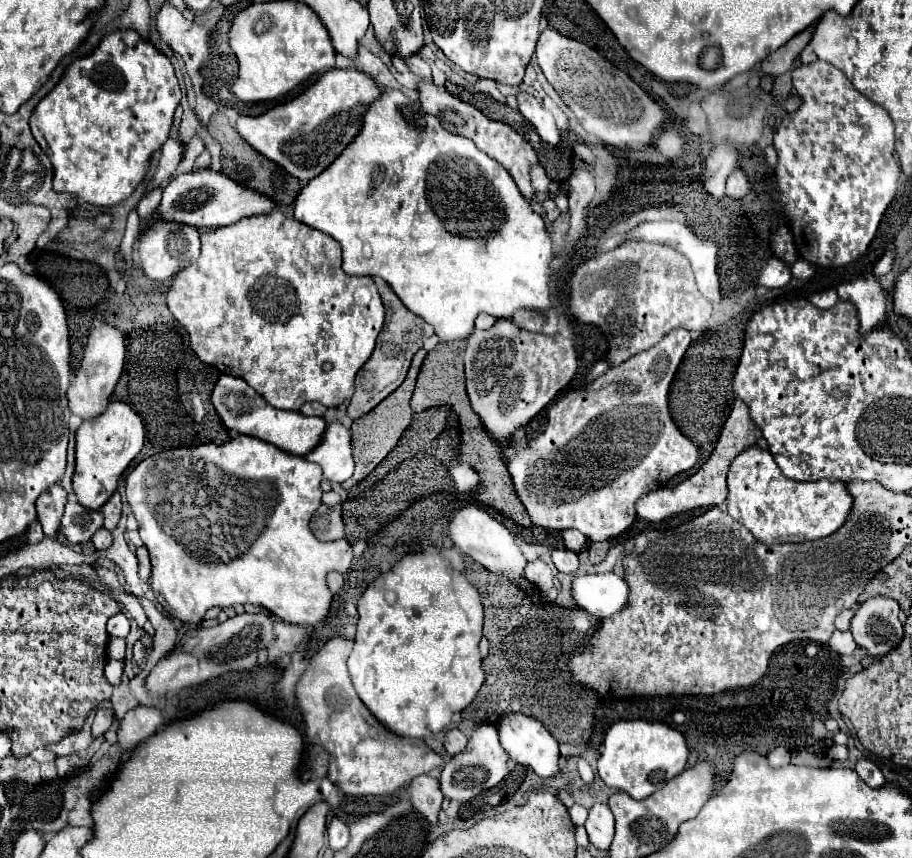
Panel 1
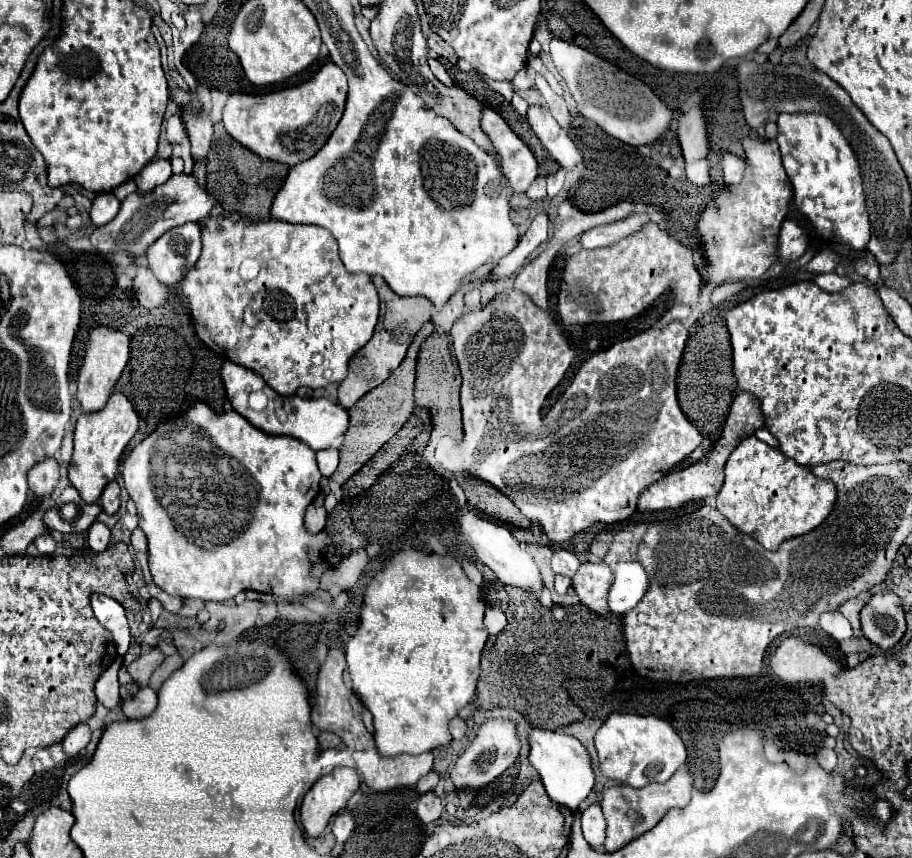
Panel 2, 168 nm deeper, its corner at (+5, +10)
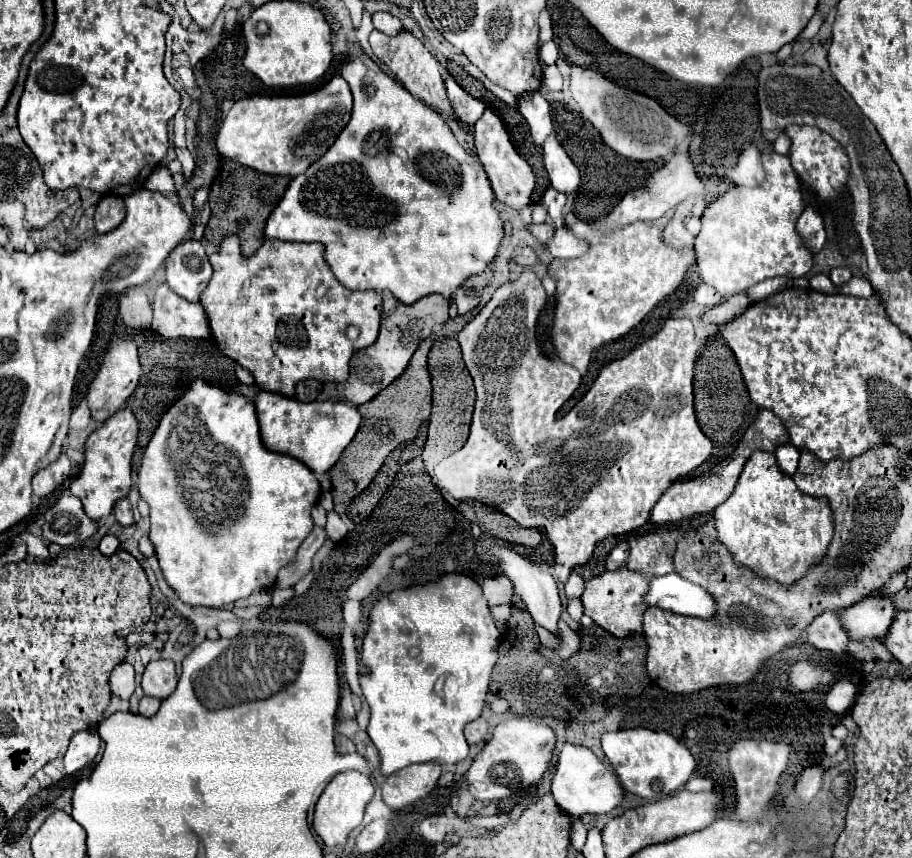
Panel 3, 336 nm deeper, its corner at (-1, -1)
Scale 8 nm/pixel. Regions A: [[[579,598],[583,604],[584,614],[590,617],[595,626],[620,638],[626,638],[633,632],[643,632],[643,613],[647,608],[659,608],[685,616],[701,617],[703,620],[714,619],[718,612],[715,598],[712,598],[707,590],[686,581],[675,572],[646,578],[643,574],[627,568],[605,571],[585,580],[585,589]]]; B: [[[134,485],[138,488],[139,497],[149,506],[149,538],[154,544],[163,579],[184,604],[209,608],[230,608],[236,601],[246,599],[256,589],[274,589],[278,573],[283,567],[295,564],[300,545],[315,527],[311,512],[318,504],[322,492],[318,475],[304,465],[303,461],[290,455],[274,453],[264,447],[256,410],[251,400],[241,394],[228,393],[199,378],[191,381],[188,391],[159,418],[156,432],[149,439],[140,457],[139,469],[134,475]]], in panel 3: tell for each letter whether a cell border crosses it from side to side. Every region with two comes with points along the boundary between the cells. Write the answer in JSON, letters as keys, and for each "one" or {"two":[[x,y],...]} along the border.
{"A":{"two":[[649,578],[647,580],[647,591],[642,596],[642,602],[647,607]]},"B":"one"}

